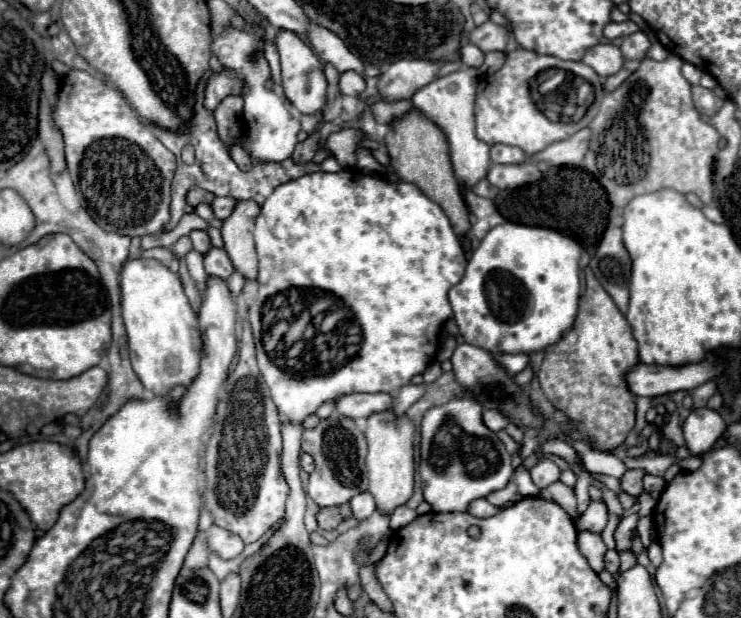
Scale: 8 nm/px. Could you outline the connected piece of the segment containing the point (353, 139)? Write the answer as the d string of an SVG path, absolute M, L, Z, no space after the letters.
M341 128L339 132L335 132L335 134L329 136L327 146L333 152L333 156L337 156L337 162L343 168L355 168L355 164L357 164L355 150L359 148L359 144L361 144L363 138L365 138L365 134L361 130Z

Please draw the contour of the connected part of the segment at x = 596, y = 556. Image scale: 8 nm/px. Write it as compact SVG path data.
M583 530L579 532L579 550L583 552L583 556L589 560L589 566L595 570L595 572L601 572L605 568L605 562L603 562L603 556L607 552L607 546L603 544L601 536L595 534L595 532L589 532L589 530Z

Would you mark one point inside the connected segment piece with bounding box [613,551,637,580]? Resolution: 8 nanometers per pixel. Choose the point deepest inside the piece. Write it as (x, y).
(627, 558)

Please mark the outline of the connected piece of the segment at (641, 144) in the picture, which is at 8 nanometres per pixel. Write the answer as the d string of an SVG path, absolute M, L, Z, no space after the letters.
M675 54L663 62L641 60L639 68L603 98L599 114L589 124L591 140L583 168L605 186L615 208L625 208L635 196L663 188L693 192L703 204L713 200L713 162L721 136L695 110L691 84L681 74L681 66L683 60Z

